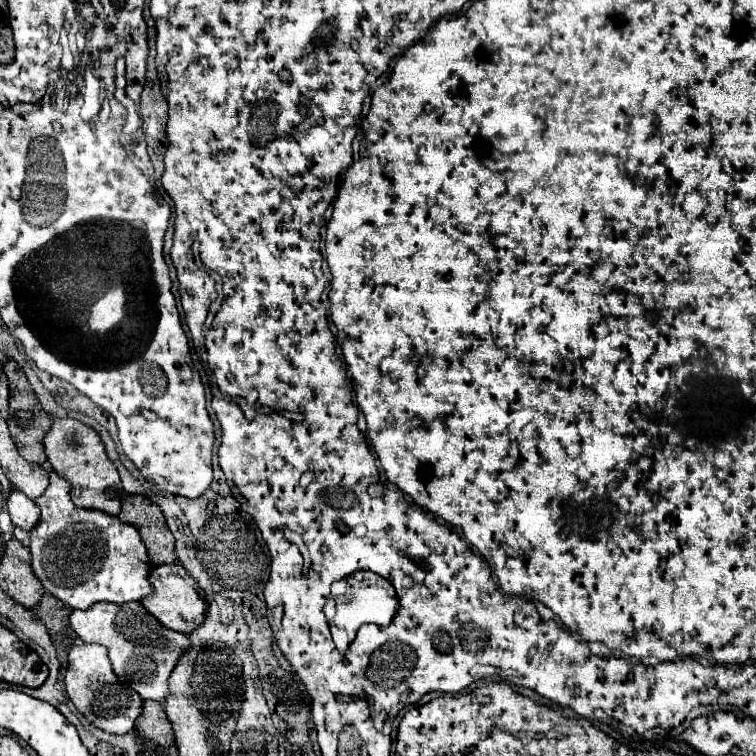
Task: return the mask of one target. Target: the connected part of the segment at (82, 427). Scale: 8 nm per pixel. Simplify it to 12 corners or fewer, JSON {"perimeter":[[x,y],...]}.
{"perimeter":[[57,418],[43,446],[81,508],[119,514],[119,472],[99,434]]}

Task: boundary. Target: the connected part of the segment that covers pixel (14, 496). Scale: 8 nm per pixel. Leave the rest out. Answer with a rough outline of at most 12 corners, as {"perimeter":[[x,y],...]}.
{"perimeter":[[17,488],[7,498],[7,510],[15,526],[33,530],[39,508]]}

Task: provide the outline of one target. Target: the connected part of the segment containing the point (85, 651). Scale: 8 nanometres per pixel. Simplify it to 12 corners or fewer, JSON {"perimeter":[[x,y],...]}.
{"perimeter":[[105,646],[69,650],[65,690],[109,734],[133,732],[143,698],[121,684]]}

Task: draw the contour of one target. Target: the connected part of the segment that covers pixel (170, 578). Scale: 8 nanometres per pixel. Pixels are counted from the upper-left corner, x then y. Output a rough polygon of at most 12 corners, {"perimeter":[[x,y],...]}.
{"perimeter":[[181,564],[153,566],[141,604],[189,634],[205,620],[203,590]]}

